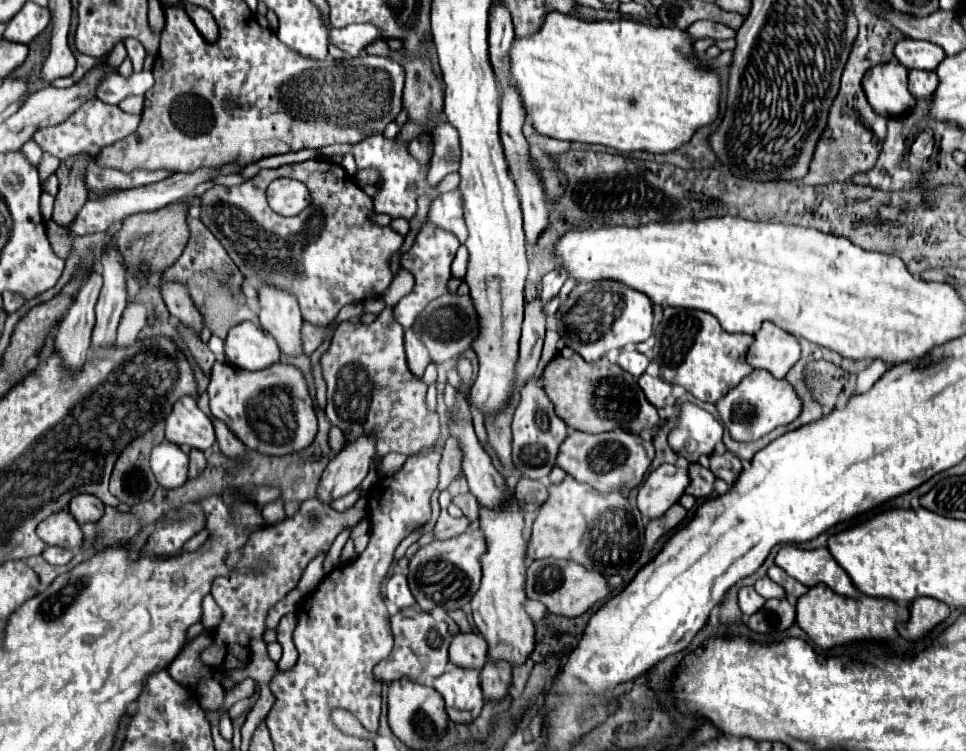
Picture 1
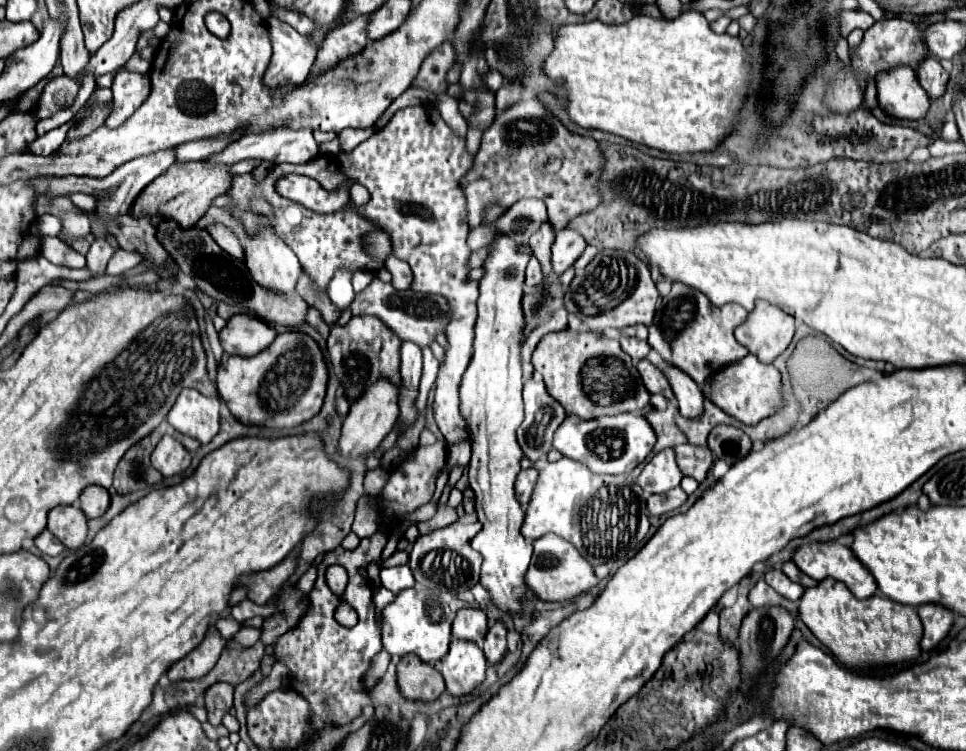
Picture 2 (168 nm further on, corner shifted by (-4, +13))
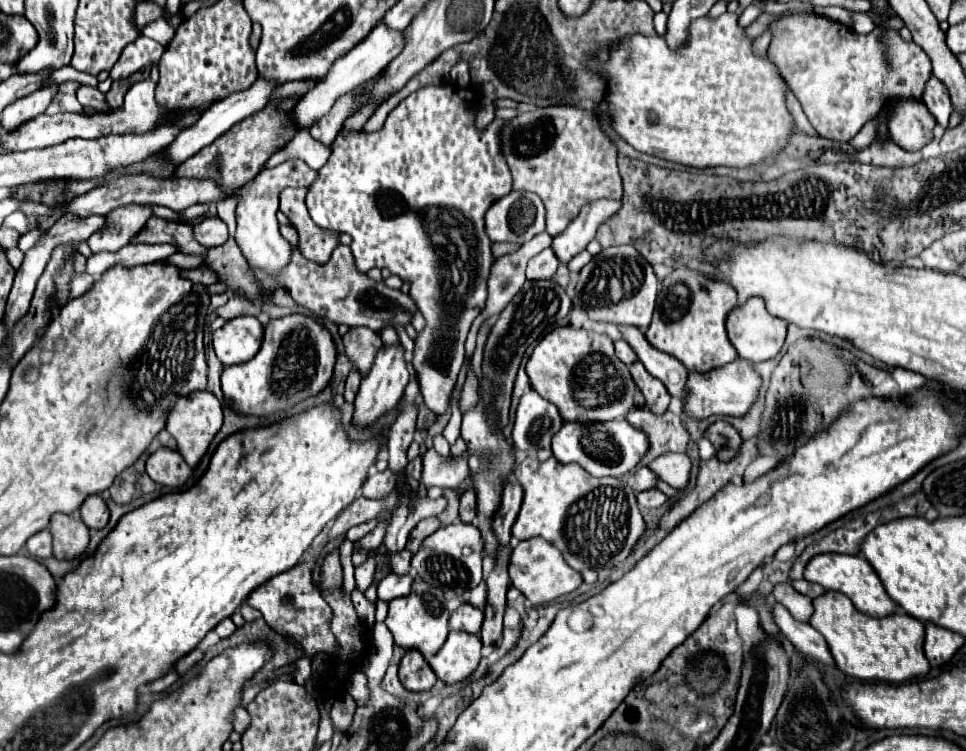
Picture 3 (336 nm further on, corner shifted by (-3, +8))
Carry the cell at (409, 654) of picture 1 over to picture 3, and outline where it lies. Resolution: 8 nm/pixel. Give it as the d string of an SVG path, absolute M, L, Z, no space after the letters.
M414 580L412 582L412 592L404 598L392 600L388 606L390 606L390 610L388 610L386 626L390 628L390 632L394 636L394 642L398 646L402 646L406 650L408 648L418 648L424 654L424 658L428 660L446 642L448 632L450 632L450 628L448 628L450 612L446 608L446 600L444 600L442 590L436 590L436 588L428 586L428 582Z

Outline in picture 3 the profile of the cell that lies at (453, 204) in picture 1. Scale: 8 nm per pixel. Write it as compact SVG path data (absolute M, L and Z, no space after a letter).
M576 106L538 108L508 120L500 140L502 154L514 176L514 190L530 190L542 198L550 236L560 234L584 204L598 198L622 198L622 178L616 164L618 150L600 128L594 110Z

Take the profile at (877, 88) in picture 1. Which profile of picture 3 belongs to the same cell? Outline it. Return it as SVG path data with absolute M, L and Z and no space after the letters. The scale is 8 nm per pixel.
M894 100L892 116L888 118L890 138L908 152L918 152L932 142L936 120L920 100Z

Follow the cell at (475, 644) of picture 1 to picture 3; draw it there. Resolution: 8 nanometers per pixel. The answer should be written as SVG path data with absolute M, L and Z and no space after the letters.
M462 604L458 610L452 612L450 628L452 630L464 630L464 632L470 632L470 634L478 634L482 620L484 620L482 610L474 608L472 604Z

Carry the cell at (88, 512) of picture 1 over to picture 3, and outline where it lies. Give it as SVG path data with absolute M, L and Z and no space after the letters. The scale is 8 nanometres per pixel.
M88 496L80 506L80 518L88 528L104 528L108 524L108 508L100 496Z

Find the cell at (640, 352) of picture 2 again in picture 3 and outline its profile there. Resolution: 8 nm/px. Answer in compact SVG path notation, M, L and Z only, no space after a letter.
M616 340L614 346L616 346L616 356L618 356L626 366L632 366L632 364L638 360L636 354L634 354L634 350L630 348L628 342L624 342L624 340Z

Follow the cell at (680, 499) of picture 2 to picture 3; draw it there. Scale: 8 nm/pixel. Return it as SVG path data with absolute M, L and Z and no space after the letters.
M652 488L652 490L638 492L638 494L636 494L636 500L638 500L638 504L644 506L644 508L660 508L660 506L668 500L668 496L664 496L660 490Z

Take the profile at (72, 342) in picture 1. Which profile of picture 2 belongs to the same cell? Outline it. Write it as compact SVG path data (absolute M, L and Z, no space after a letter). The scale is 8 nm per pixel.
M95 239L89 253L87 253L87 269L91 271L91 277L105 275L107 263L115 251L109 247L105 239Z

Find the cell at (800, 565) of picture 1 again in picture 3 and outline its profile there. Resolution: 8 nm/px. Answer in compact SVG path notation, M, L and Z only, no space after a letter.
M818 554L816 558L812 558L808 562L808 566L804 570L804 578L808 582L824 586L826 590L846 594L852 600L852 604L856 606L856 610L860 610L862 614L884 618L884 616L890 616L898 610L898 606L892 602L892 598L888 598L884 584L878 580L876 570L872 570L868 566L866 558L850 556L850 554Z

